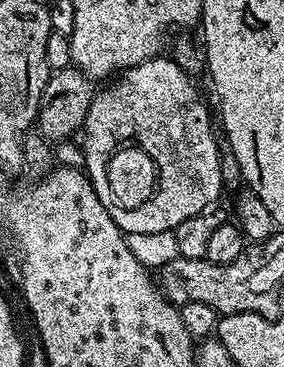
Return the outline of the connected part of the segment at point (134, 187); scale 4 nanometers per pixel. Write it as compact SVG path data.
M174 57L150 58L133 68L122 71L95 99L83 122L81 145L85 173L90 178L101 204L113 216L123 233L148 234L149 232L175 231L189 216L212 209L224 193L221 178L219 141L211 127L213 110L203 103L192 75L182 70Z

